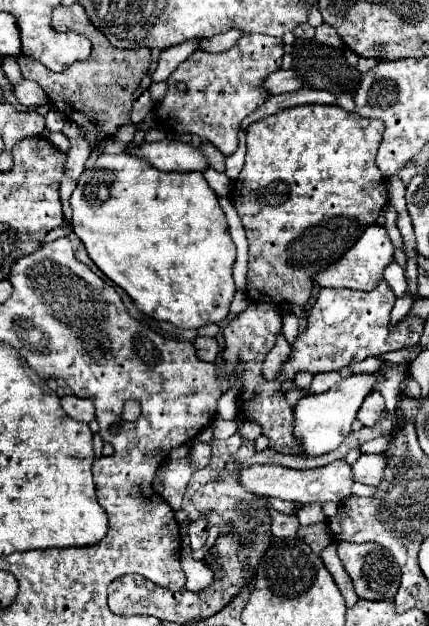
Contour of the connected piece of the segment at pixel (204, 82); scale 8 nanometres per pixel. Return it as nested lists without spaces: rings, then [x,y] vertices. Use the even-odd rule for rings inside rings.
[[[243,34],[225,52],[193,52],[167,78],[167,96],[157,106],[157,116],[175,132],[199,134],[229,156],[237,150],[237,134],[241,120],[251,114],[269,94],[263,90],[263,78],[279,70],[283,42],[275,36]],[[181,84],[185,90],[181,90]]]

